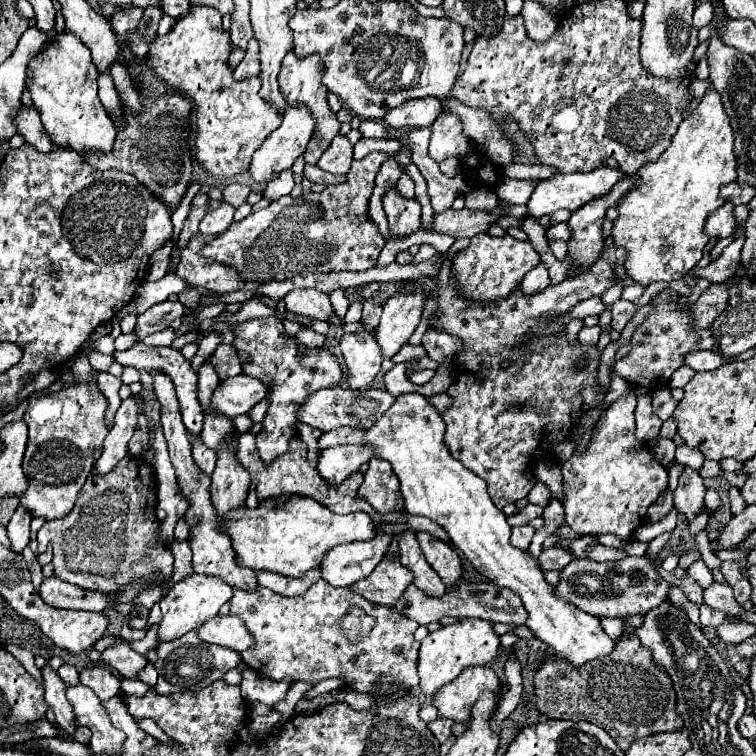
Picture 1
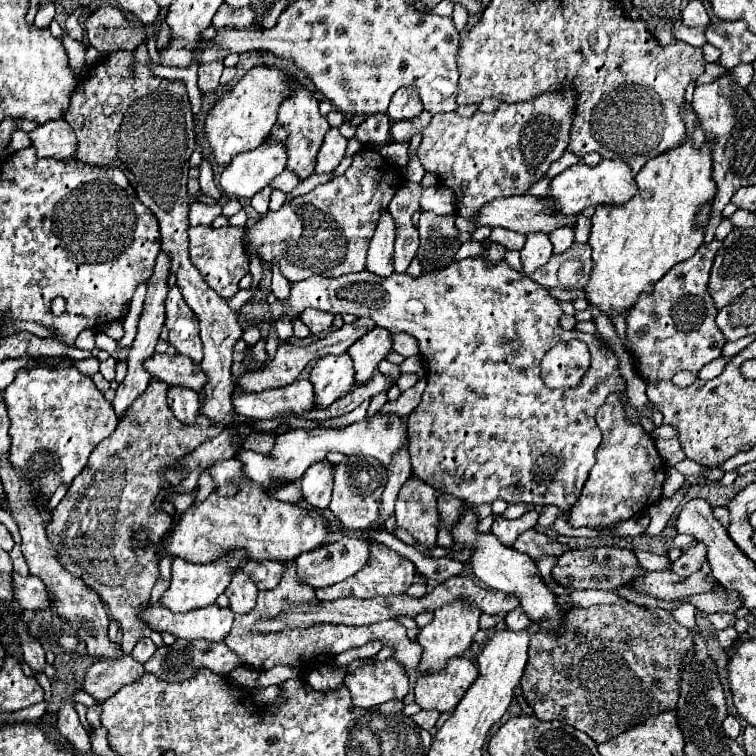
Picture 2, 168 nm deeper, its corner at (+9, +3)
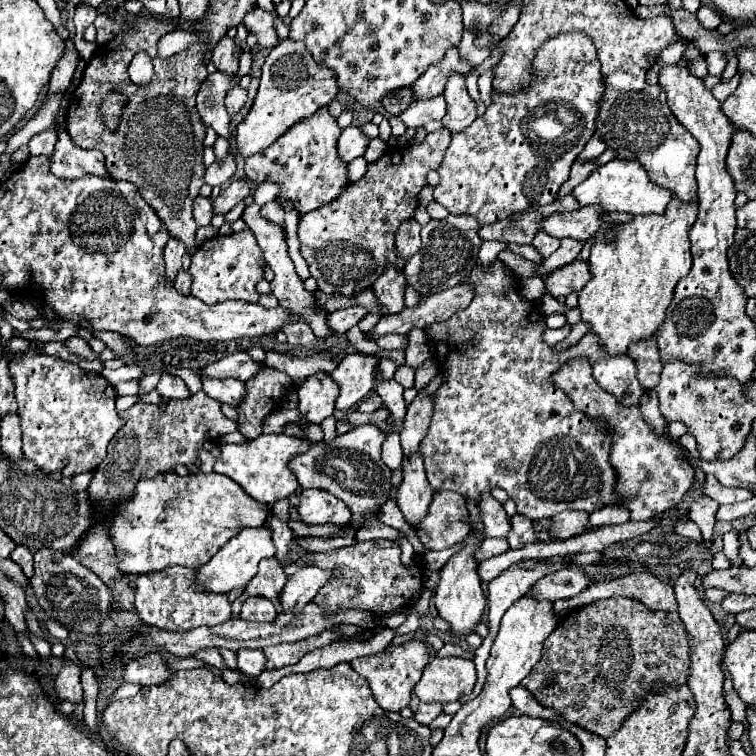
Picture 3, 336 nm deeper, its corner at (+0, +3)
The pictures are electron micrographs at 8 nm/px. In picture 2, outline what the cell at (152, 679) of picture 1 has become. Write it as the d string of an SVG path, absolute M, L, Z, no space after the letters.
M124 656L120 660L102 660L92 664L86 670L82 688L94 700L104 702L106 698L114 696L122 686L132 684L144 674L144 666L136 662L132 656Z

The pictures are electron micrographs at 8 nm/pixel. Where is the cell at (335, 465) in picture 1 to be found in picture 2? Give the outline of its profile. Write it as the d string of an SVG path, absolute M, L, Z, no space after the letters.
M328 460L312 464L302 476L304 500L310 502L314 508L324 510L328 506L332 488L334 488L334 464L330 464Z

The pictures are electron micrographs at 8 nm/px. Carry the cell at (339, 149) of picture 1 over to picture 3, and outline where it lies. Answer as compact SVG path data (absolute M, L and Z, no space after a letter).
M351 124L339 136L339 146L337 146L339 158L345 160L345 162L351 162L351 160L355 160L355 158L359 158L359 156L365 154L367 144L369 144L369 138L361 132L359 126Z

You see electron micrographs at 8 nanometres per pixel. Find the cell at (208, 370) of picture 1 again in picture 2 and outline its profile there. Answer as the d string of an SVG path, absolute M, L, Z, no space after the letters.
M174 286L166 298L166 328L170 332L170 344L176 348L178 354L192 358L196 364L200 364L202 360L202 342L198 336L198 324L200 320L196 320L192 308L184 304L178 286Z

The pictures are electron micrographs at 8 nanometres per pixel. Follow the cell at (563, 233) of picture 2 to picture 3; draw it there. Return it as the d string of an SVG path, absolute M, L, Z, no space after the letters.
M561 240L561 246L547 259L545 259L537 270L537 276L542 277L554 269L563 268L579 258L583 244L577 244L577 240Z

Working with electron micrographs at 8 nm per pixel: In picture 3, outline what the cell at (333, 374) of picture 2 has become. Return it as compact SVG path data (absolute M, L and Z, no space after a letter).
M319 372L297 388L297 410L307 422L321 424L327 416L333 416L333 396L337 396L333 380L329 380L329 374Z

